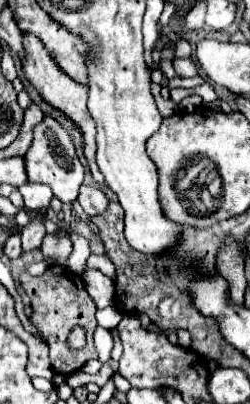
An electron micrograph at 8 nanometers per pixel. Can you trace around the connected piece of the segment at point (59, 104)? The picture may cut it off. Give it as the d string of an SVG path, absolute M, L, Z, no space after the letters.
M23 32L23 48L25 48L25 60L23 60L23 74L25 78L37 88L37 92L41 94L43 100L47 100L51 106L63 110L73 122L77 122L77 126L83 132L83 144L85 144L85 158L89 162L91 174L95 178L97 184L105 186L105 180L95 164L95 122L91 120L91 114L87 112L87 88L81 86L79 82L71 80L71 76L67 76L59 64L53 60L53 56L47 52L47 48L41 44L41 40L29 32Z

